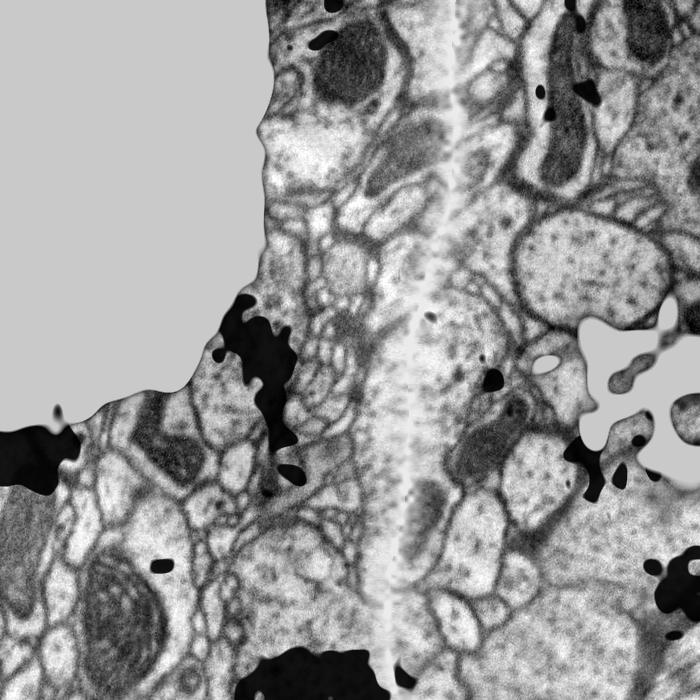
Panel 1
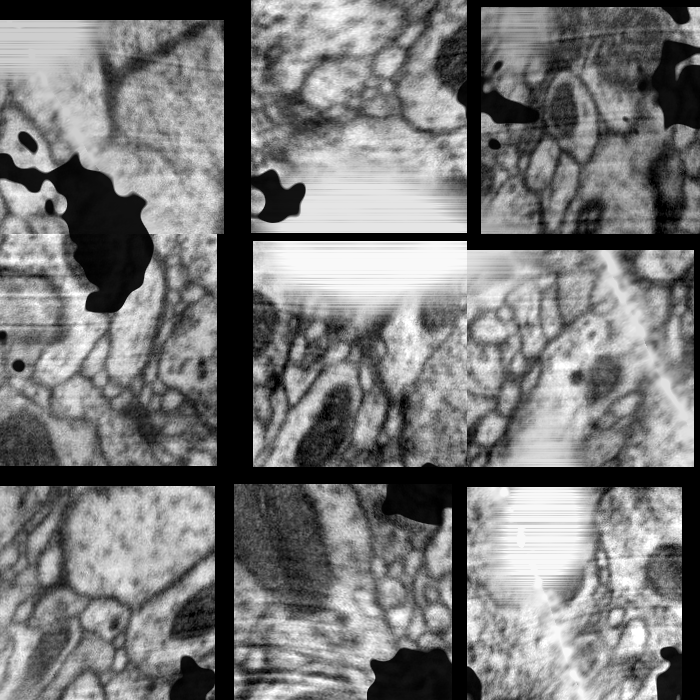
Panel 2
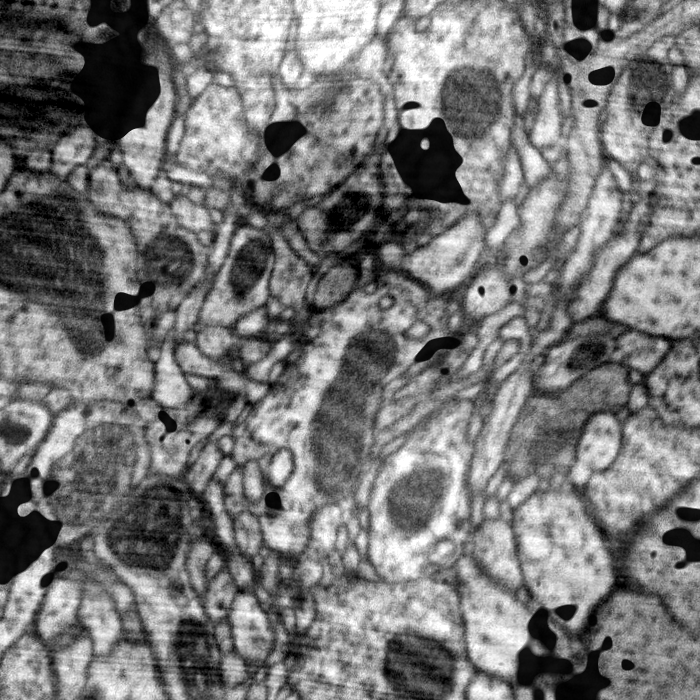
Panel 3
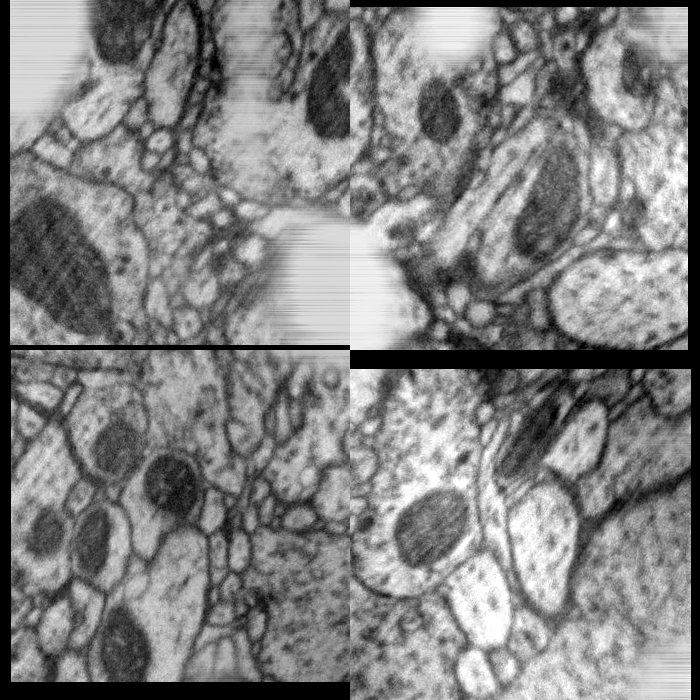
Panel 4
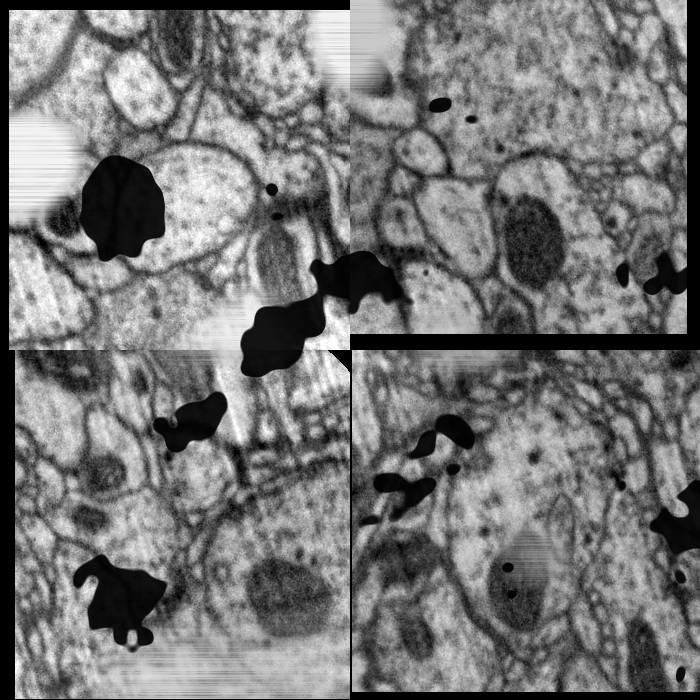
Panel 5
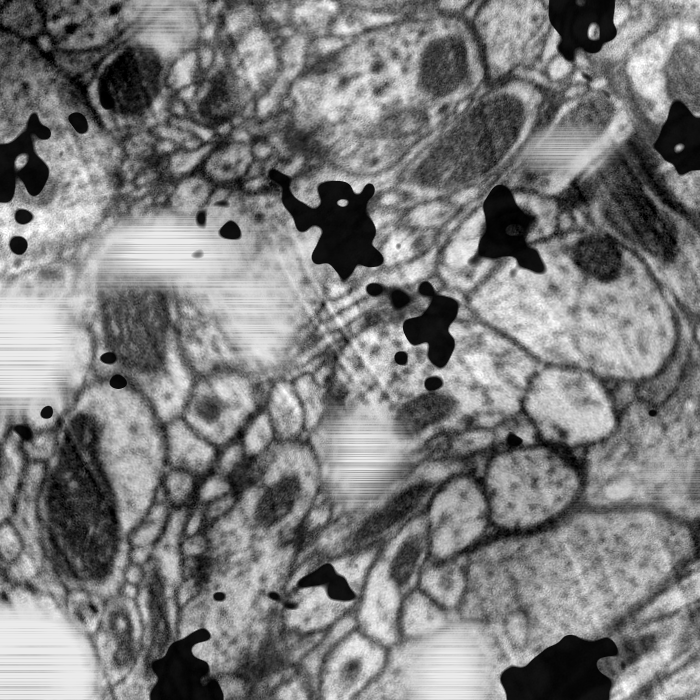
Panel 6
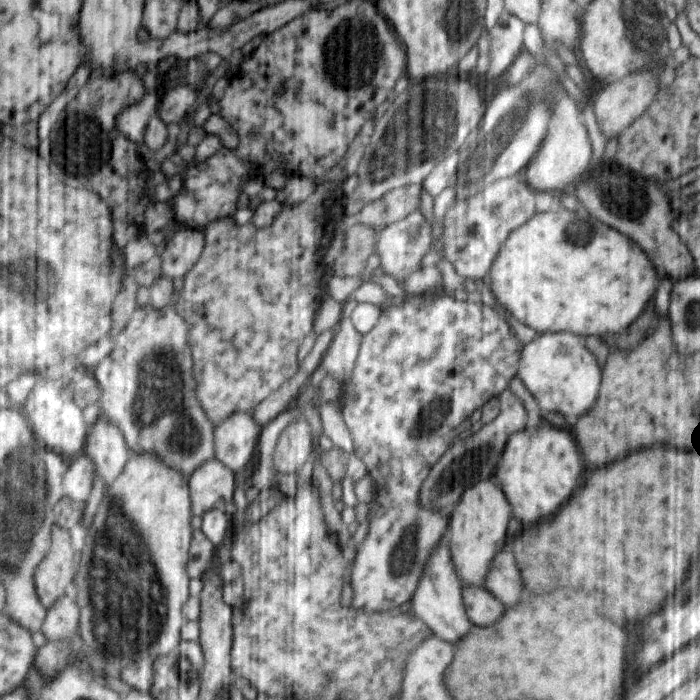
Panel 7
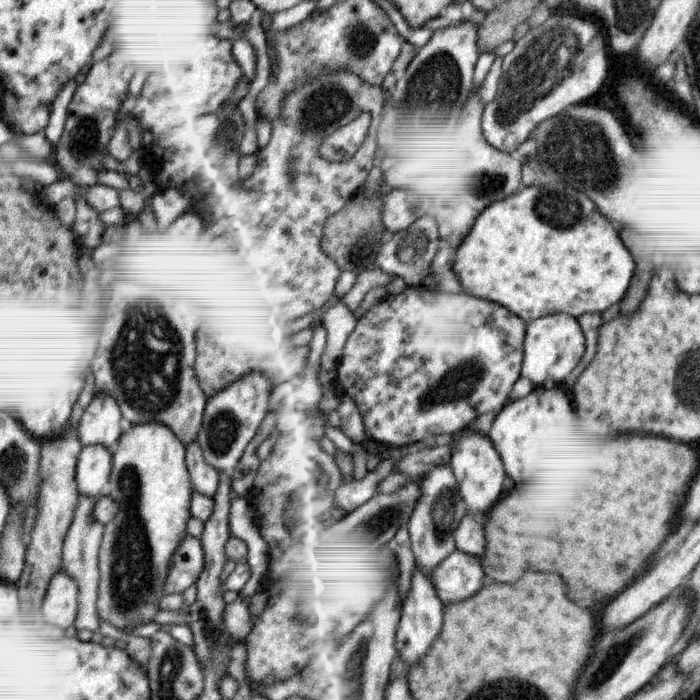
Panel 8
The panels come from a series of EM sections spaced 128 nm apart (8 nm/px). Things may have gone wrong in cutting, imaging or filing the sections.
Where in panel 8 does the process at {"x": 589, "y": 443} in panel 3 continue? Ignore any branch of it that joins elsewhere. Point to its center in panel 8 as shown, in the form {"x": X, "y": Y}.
{"x": 555, "y": 346}

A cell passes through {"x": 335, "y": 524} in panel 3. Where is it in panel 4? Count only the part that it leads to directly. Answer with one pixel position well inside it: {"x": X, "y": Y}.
{"x": 335, "y": 503}

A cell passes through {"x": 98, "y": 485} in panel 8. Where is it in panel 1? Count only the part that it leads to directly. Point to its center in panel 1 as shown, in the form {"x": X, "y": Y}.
{"x": 91, "y": 523}

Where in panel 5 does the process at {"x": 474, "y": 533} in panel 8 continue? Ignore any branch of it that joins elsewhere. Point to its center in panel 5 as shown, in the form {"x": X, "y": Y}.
{"x": 398, "y": 230}

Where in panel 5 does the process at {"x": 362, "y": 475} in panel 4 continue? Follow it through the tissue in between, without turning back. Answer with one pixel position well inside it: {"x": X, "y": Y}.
{"x": 649, "y": 247}

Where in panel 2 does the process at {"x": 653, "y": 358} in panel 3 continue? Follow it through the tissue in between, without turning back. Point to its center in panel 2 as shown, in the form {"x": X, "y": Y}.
{"x": 106, "y": 618}

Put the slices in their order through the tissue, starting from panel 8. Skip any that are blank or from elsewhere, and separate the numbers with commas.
8, 6, 7, 1, 5, 4, 2, 3

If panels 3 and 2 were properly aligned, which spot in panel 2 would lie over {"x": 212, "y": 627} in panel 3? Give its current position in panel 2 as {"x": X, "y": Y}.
{"x": 686, "y": 163}

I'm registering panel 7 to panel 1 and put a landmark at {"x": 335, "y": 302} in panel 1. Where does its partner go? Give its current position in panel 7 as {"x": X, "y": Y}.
{"x": 335, "y": 294}

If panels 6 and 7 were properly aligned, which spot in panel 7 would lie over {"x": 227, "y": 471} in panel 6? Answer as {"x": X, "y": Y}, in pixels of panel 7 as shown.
{"x": 242, "y": 486}

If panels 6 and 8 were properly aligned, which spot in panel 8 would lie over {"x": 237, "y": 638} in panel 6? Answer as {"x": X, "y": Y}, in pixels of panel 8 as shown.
{"x": 308, "y": 655}

